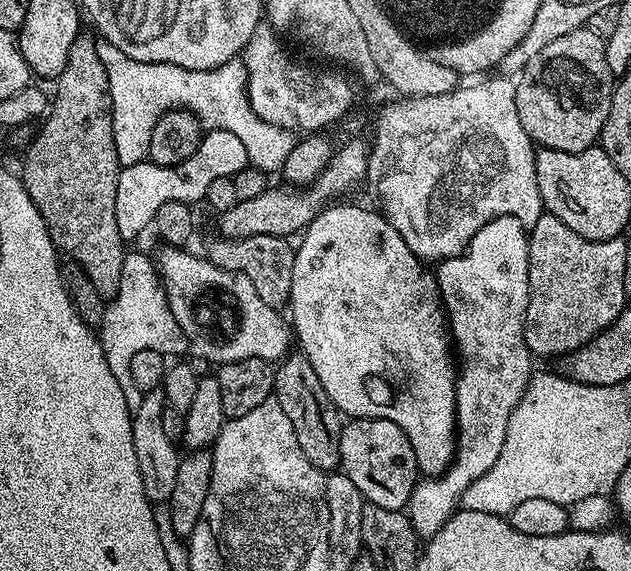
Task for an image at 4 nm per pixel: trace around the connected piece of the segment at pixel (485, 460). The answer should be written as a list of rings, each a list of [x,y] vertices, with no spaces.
[[[499,216],[490,222],[486,222],[486,226],[479,228],[474,234],[474,238],[468,244],[468,247],[465,248],[460,255],[452,256],[448,260],[439,261],[439,263],[435,265],[434,275],[436,278],[436,286],[444,305],[447,323],[450,325],[450,336],[454,341],[455,351],[458,353],[458,375],[456,378],[456,455],[445,472],[441,472],[438,476],[430,476],[421,479],[419,483],[417,483],[416,489],[410,494],[406,513],[417,537],[419,537],[421,541],[427,542],[431,540],[434,534],[438,534],[438,530],[442,530],[442,526],[446,526],[446,522],[452,517],[452,513],[461,507],[460,499],[463,498],[464,491],[466,491],[467,488],[471,489],[473,485],[475,485],[476,480],[488,474],[495,462],[497,462],[499,454],[502,452],[502,442],[506,440],[506,430],[510,426],[510,414],[514,414],[514,410],[526,390],[528,380],[534,374],[534,367],[532,368],[534,357],[532,353],[528,351],[526,338],[524,337],[524,315],[528,309],[529,235],[529,229],[517,216]]]

